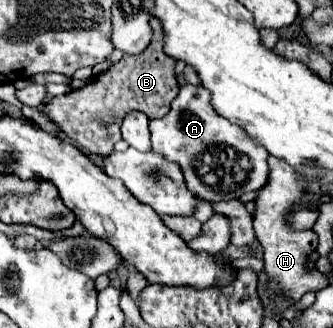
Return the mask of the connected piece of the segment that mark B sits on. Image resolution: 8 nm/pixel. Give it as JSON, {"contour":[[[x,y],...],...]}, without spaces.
{"contour":[[[158,19],[152,23],[152,31],[152,41],[140,55],[124,55],[108,73],[98,75],[84,89],[54,97],[44,107],[44,111],[60,127],[60,131],[70,141],[76,141],[78,147],[96,155],[110,155],[114,143],[122,139],[120,123],[124,113],[140,109],[149,119],[156,119],[164,117],[170,111],[170,103],[178,95],[178,83],[174,73],[178,61],[170,55],[164,55],[164,29],[160,27]]]}

